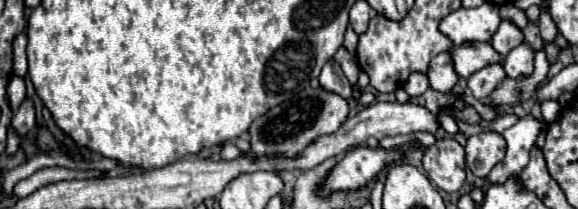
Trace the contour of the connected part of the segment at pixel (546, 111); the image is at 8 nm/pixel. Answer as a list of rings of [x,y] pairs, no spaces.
[[[542,100],[542,118],[550,124],[560,116],[560,104],[556,100]]]

